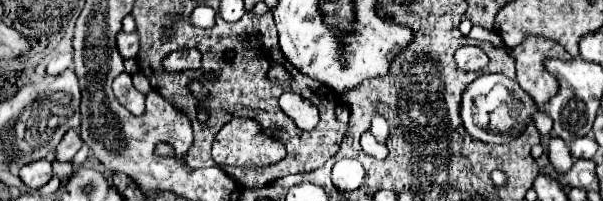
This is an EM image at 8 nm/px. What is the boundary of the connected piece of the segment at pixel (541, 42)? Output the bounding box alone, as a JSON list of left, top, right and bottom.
[513,35,571,109]

